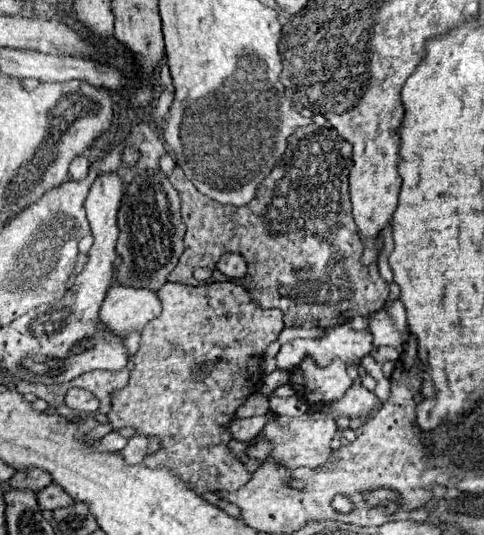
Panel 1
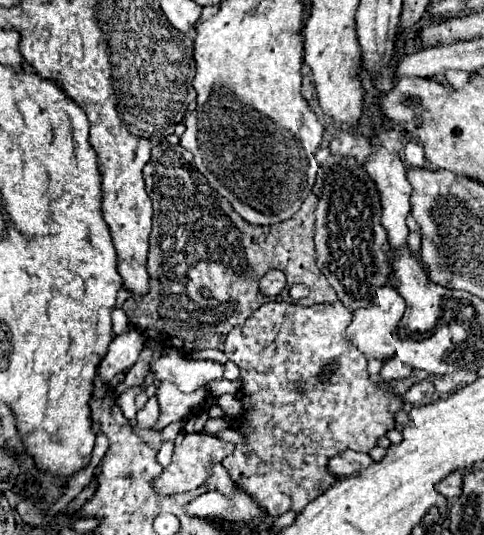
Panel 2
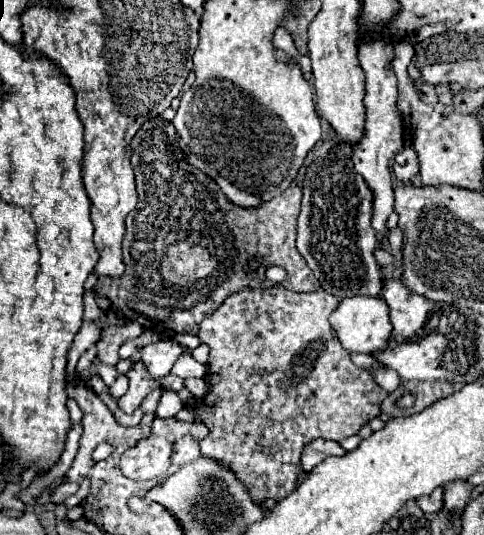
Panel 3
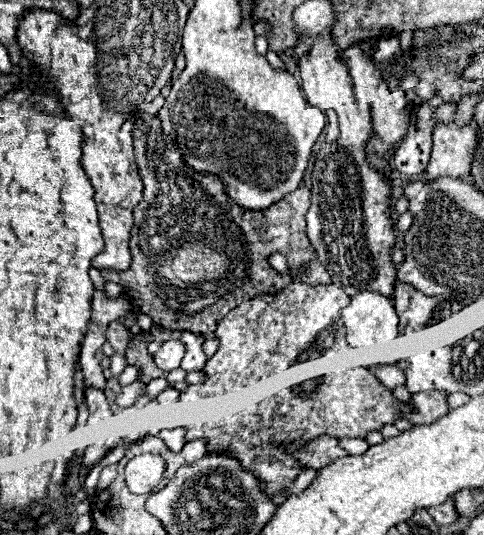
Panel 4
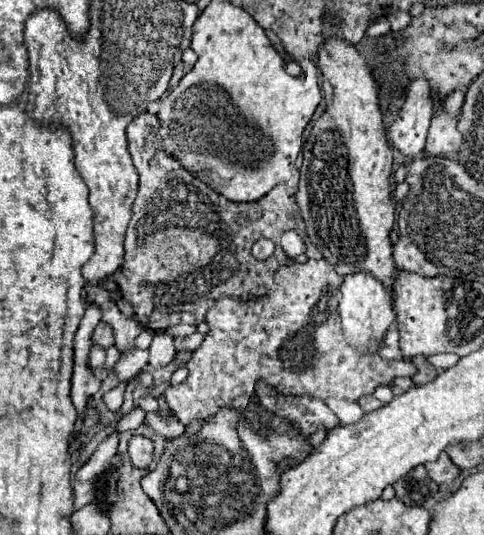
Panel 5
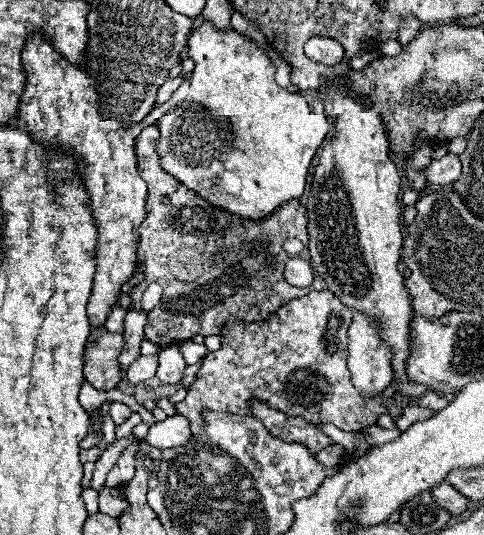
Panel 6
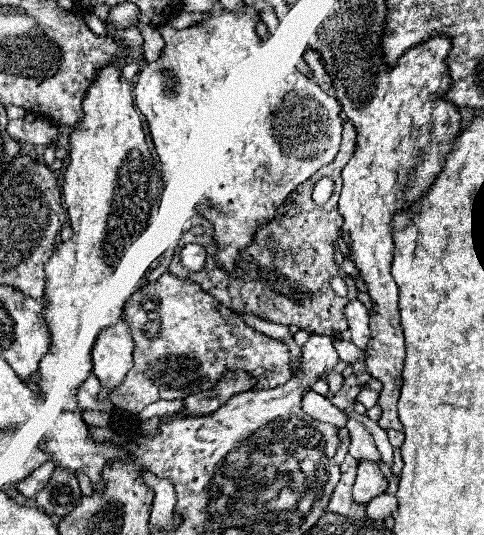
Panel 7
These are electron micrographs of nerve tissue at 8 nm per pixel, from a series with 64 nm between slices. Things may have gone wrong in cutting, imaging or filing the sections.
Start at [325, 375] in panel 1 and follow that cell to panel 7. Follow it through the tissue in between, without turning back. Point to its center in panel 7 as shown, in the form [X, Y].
[367, 398]

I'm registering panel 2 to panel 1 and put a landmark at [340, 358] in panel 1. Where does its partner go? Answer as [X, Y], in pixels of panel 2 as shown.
[171, 378]

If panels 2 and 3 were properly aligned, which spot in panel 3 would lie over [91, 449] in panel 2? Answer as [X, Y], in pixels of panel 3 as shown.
[65, 421]

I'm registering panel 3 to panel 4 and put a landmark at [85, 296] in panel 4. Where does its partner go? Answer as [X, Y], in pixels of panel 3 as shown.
[78, 312]

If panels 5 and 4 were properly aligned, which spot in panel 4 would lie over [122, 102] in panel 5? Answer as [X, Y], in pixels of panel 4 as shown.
[115, 104]

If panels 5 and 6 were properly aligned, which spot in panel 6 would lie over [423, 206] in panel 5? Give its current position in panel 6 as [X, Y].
[429, 236]

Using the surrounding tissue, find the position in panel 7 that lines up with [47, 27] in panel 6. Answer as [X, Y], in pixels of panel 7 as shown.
[431, 11]

